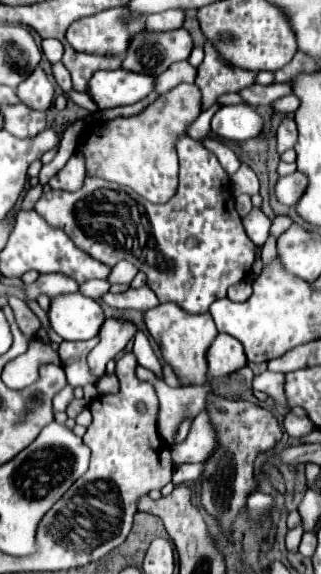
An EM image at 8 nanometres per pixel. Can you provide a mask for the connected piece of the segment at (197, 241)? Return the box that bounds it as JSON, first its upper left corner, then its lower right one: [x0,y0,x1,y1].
[35,137,255,313]

